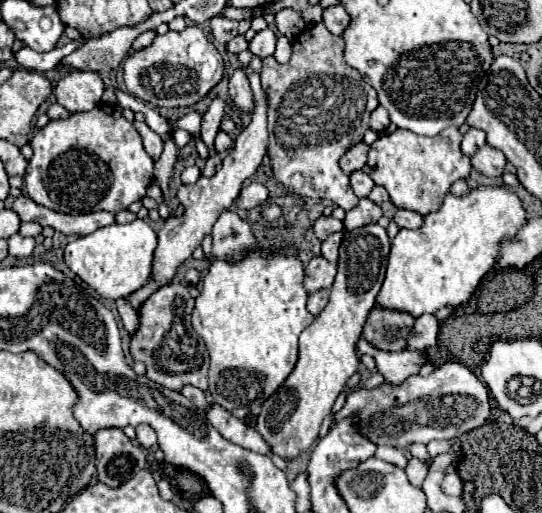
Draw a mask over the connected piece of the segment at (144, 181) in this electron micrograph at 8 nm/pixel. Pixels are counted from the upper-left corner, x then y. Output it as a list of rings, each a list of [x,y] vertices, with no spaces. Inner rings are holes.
[[[100,103],[92,111],[74,113],[68,119],[50,121],[46,127],[34,133],[30,147],[34,149],[34,155],[24,175],[26,193],[36,203],[60,213],[80,215],[80,213],[92,213],[92,211],[108,211],[114,215],[122,209],[128,209],[130,203],[140,201],[146,195],[146,187],[154,179],[152,157],[144,151],[140,133],[134,129],[130,121],[126,121],[120,115],[118,107]]]

